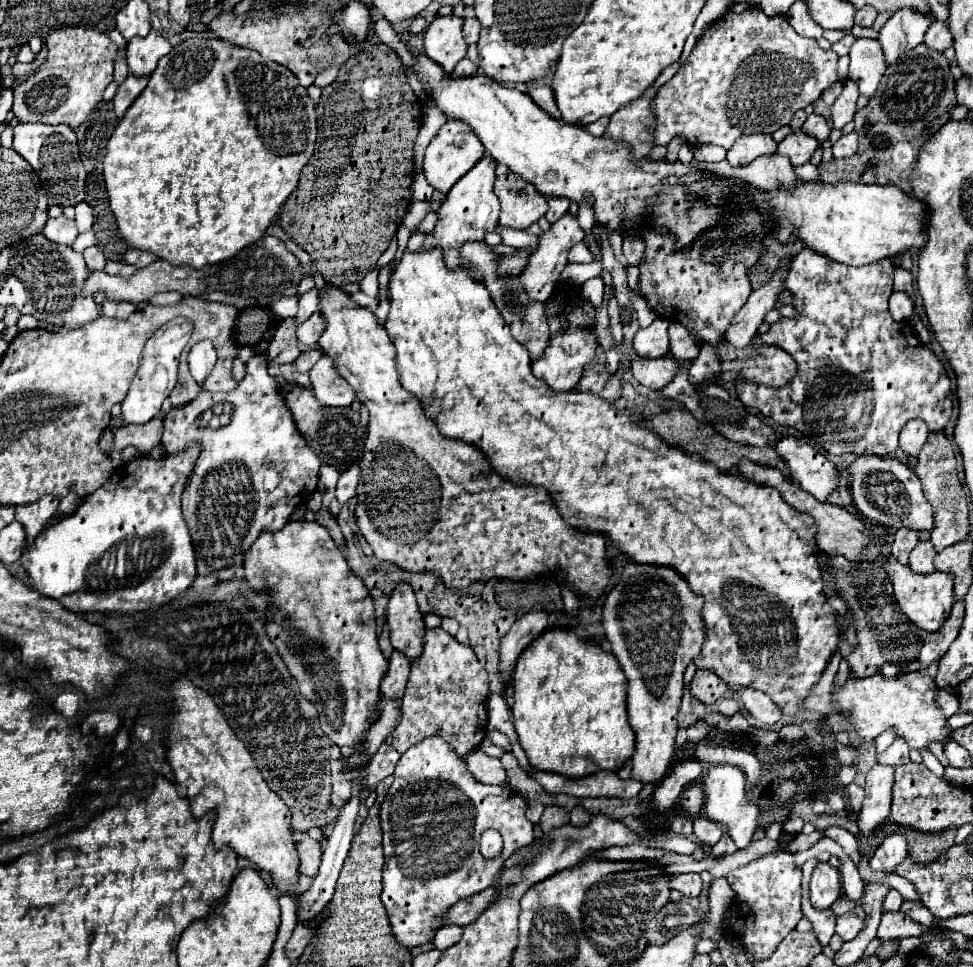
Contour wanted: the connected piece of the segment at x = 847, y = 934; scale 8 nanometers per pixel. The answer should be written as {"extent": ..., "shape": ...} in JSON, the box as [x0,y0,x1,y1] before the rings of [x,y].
{"extent":[835,912,865,942],"shape":[[[847,912],[837,918],[835,932],[847,942],[847,940],[853,940],[863,928],[865,928],[865,920],[861,920],[855,912]]]}

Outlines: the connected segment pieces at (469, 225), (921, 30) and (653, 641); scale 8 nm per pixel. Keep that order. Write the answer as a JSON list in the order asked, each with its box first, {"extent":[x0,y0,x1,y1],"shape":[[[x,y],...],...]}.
[{"extent":[421,154,499,282],"shape":[[[485,154],[485,158],[481,162],[477,162],[477,166],[473,166],[473,170],[469,170],[469,174],[465,174],[465,178],[461,178],[461,182],[457,182],[457,186],[453,186],[453,190],[449,190],[447,198],[443,200],[443,204],[437,210],[437,226],[427,234],[421,250],[431,250],[431,248],[441,248],[443,256],[445,256],[445,264],[449,270],[453,268],[465,268],[467,274],[471,274],[471,278],[475,282],[483,282],[481,272],[465,262],[459,256],[459,248],[465,242],[473,242],[473,240],[483,240],[487,232],[493,232],[497,228],[497,220],[499,220],[499,200],[493,192],[493,182],[495,182],[495,162],[493,158],[489,158],[489,154]]]},{"extent":[879,8,931,64],"shape":[[[913,8],[897,10],[879,32],[879,44],[883,46],[887,64],[897,62],[897,58],[901,58],[905,52],[919,46],[931,22],[931,12],[921,12]]]},{"extent":[603,562,705,784],"shape":[[[631,562],[625,566],[623,582],[607,594],[603,626],[613,656],[629,680],[627,712],[637,736],[631,778],[637,778],[641,784],[661,782],[673,762],[683,672],[699,654],[705,640],[705,626],[701,626],[703,620],[699,614],[701,608],[703,598],[689,590],[685,578],[663,566]]]}]

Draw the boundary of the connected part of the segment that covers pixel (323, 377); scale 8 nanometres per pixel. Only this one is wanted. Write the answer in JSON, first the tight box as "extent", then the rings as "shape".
{"extent":[309,356,355,406],"shape":[[[321,356],[321,360],[311,368],[309,372],[313,392],[317,400],[325,406],[351,406],[355,394],[353,386],[349,386],[337,370],[333,370],[333,362],[329,362],[329,356]]]}

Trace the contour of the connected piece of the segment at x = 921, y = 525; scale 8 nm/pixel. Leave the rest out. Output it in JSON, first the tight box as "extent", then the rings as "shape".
{"extent":[849,456,933,530],"shape":[[[859,456],[849,466],[851,476],[851,494],[859,514],[871,522],[883,524],[887,528],[909,528],[909,530],[933,530],[933,506],[923,496],[919,478],[909,470],[907,464],[897,458],[879,458],[879,456]]]}

